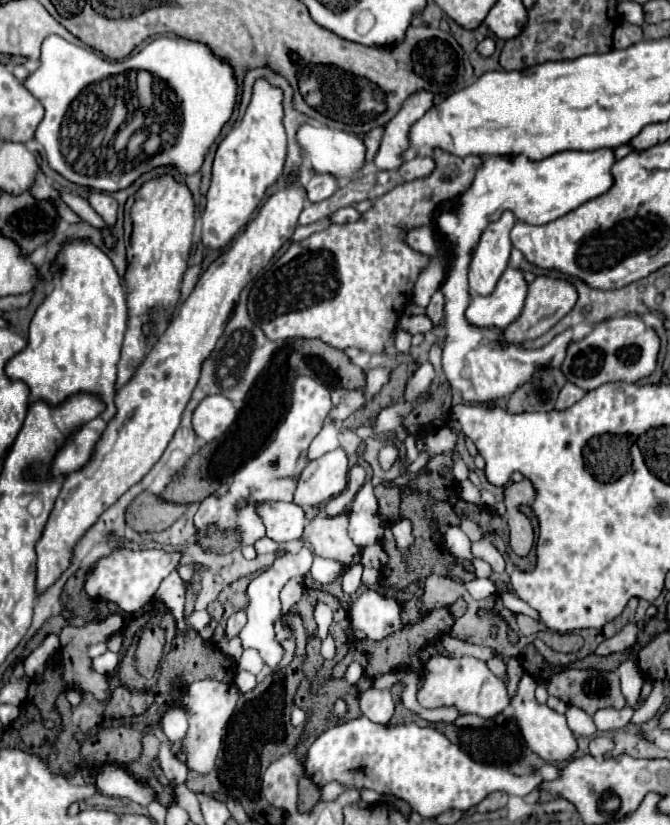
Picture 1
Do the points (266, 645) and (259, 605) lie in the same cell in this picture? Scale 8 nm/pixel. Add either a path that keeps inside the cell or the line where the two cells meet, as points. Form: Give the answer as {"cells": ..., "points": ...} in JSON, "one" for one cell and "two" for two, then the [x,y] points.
{"cells":"one","points":[[261,625]]}

